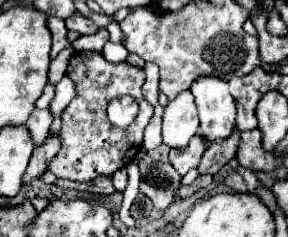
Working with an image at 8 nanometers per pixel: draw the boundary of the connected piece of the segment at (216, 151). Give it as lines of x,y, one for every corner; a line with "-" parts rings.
235,130
223,144
211,144
211,148
205,150
201,164
197,166
199,174
211,174
215,176
233,156
235,156
235,144
239,142
239,130

